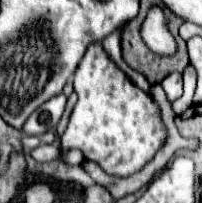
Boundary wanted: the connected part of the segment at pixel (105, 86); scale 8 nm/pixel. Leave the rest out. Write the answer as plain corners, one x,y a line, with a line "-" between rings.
92,42
86,50
82,64
74,74
74,92
78,94
78,102
72,110
68,128
62,134
62,148
82,150
84,158
100,164
104,172
126,176
140,170
162,146
162,140
166,140
164,124
154,100
126,78
126,74
108,58
100,42

